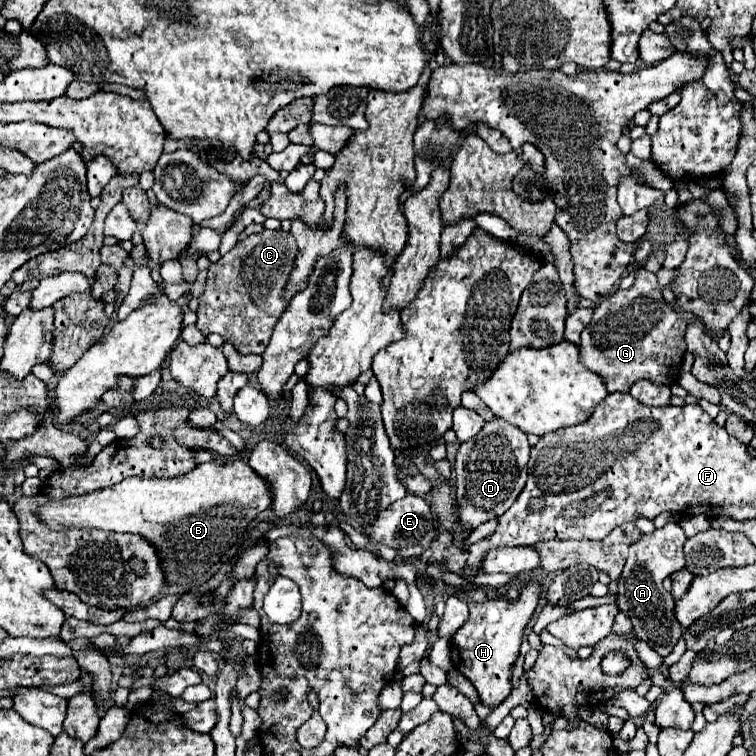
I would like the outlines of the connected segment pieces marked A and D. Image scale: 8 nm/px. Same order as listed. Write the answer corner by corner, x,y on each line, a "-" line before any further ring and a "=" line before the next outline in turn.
667,523
653,533
643,533
641,539
629,547
629,557
625,561
623,575
619,577
619,609
631,617
637,637
653,647
661,657
667,657
673,651
683,631
675,621
673,597
663,589
663,579
685,567
685,541
687,537
679,523
=
499,417
487,421
479,435
475,435
475,439
461,443
453,463
453,471
457,475
455,499
461,507
459,519
467,531
493,517
503,515
515,503
527,481
529,449
531,445
527,441
527,435
519,427

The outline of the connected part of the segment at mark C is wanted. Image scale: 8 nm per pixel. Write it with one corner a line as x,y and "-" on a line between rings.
289,231
277,235
251,233
219,261
211,263
197,309
199,331
205,335
219,333
239,353
261,355
267,349
277,319
285,313
283,287
287,287
291,269
295,269
295,253
299,253
299,247

